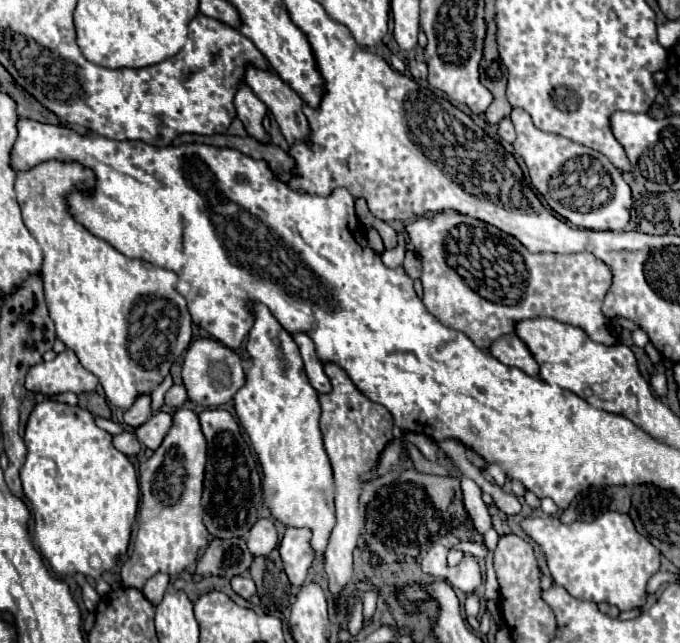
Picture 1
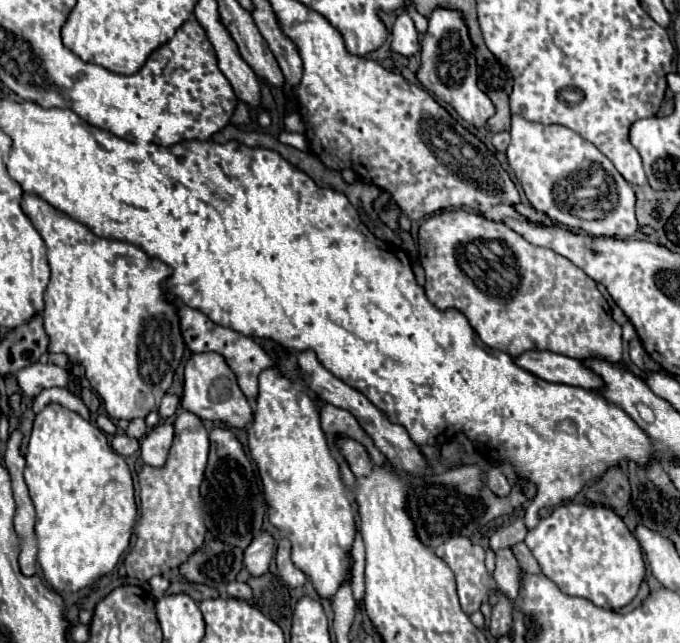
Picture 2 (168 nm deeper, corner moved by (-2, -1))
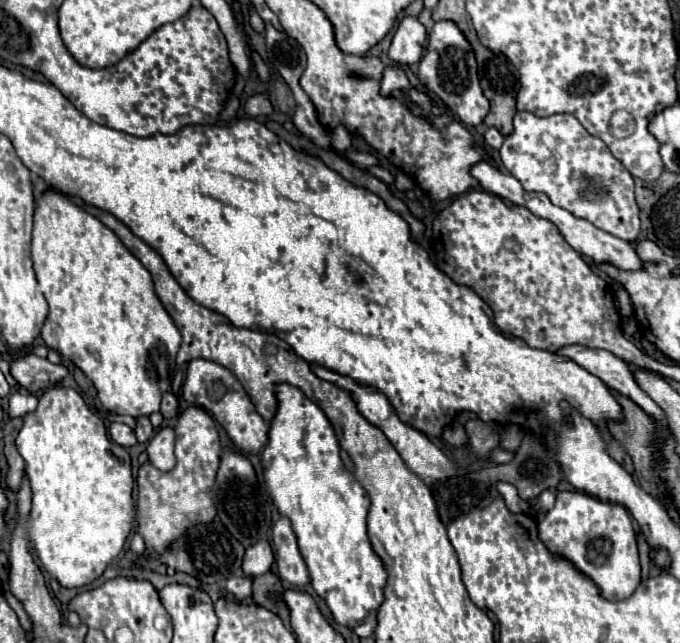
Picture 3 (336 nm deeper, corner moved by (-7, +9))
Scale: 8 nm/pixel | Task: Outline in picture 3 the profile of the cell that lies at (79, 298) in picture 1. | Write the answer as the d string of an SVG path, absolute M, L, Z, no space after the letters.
M49 190L35 208L33 270L49 304L41 332L45 344L71 360L93 382L105 410L133 418L157 412L163 392L171 386L181 332L159 302L151 274L143 264L95 216L71 204L63 194Z

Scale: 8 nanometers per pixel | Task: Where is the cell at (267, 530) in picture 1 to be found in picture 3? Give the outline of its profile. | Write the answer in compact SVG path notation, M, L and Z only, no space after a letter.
M259 540L251 548L247 548L247 552L243 556L243 572L251 578L269 572L271 564L273 564L273 550L271 550L269 542L265 542L265 540Z

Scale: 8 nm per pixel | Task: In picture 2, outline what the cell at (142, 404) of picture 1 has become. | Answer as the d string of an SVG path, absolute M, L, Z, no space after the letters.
M134 418L134 420L130 420L130 426L128 426L126 434L132 436L132 438L142 438L146 434L146 430L148 430L146 422L142 418Z

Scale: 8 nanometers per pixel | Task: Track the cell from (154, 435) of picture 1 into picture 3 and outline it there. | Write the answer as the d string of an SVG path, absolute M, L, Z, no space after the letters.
M163 428L159 430L147 444L147 454L149 460L155 468L169 472L175 466L175 454L173 454L173 444L175 444L175 434L173 428Z

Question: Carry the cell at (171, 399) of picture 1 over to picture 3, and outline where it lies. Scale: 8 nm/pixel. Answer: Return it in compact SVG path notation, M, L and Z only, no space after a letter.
M169 392L163 394L163 400L161 400L161 414L163 414L167 420L171 420L171 418L177 414L177 400L175 400L175 396L169 394Z

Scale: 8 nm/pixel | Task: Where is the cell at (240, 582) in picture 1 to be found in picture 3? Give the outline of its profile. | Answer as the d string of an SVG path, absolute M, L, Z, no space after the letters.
M231 576L231 578L225 582L225 594L233 596L237 602L247 600L247 598L251 596L251 578L247 578L247 576L243 576L243 578Z

